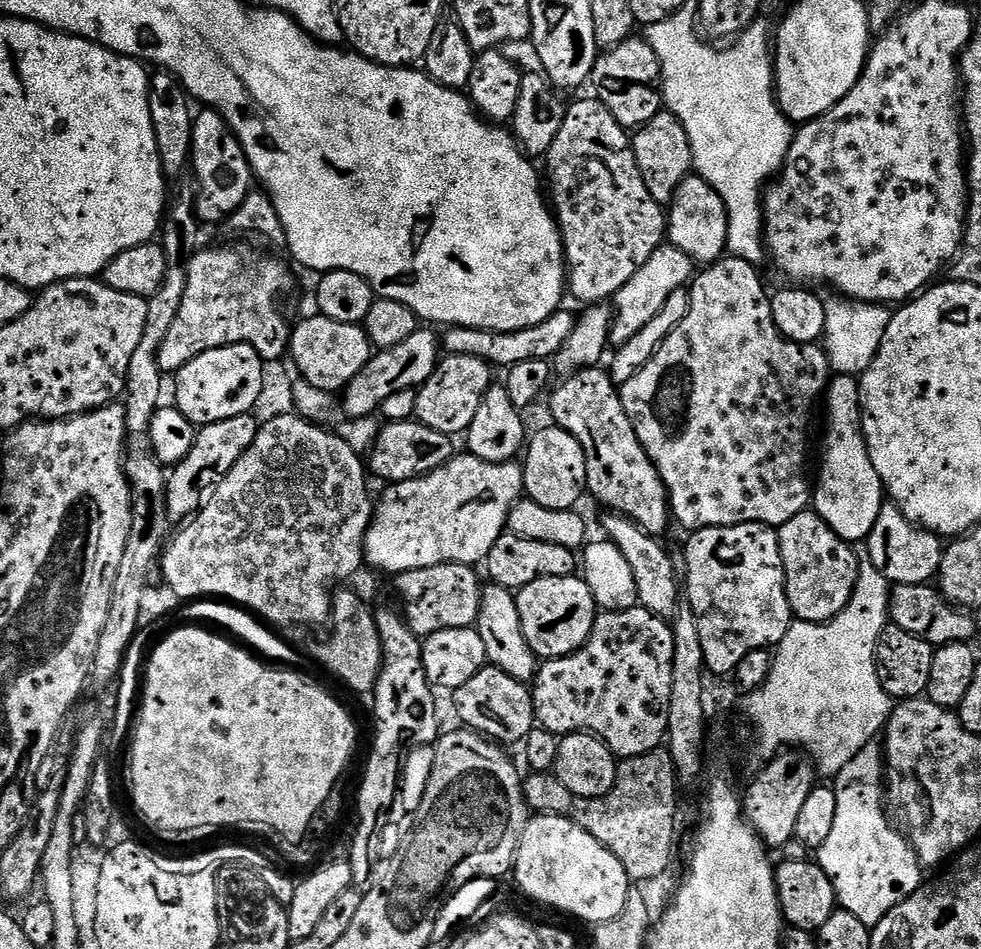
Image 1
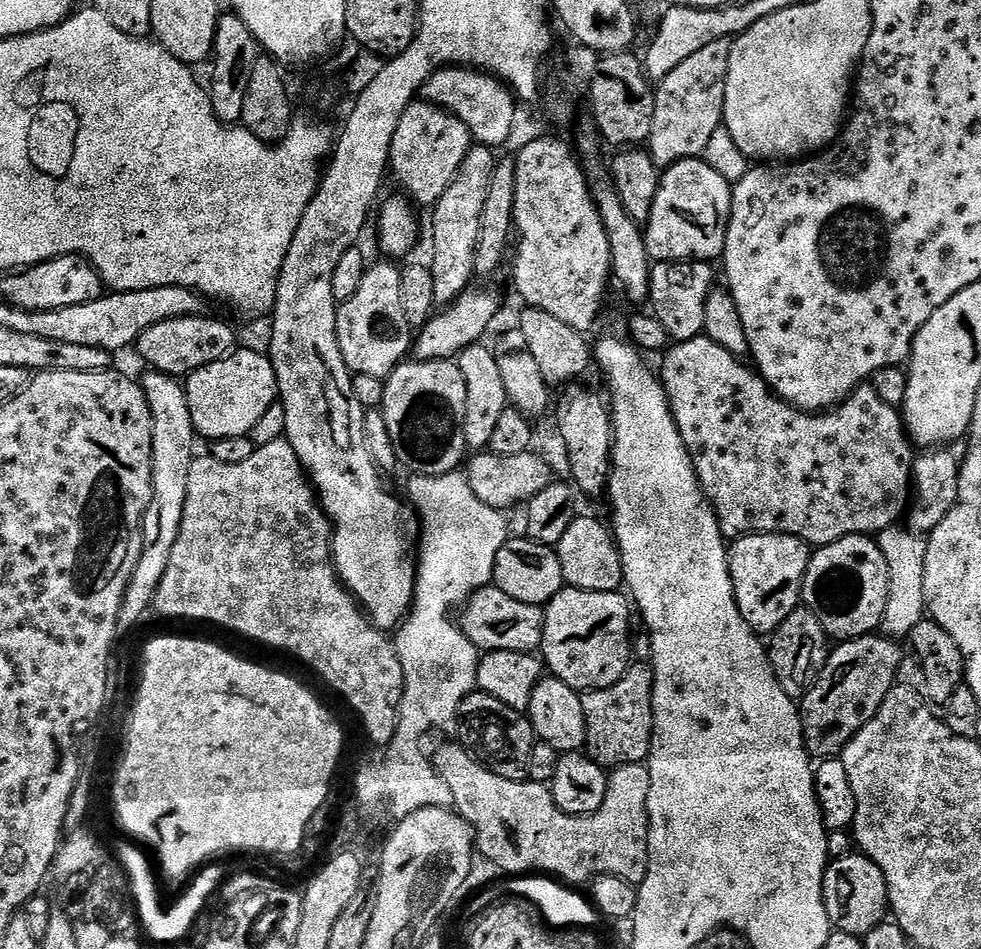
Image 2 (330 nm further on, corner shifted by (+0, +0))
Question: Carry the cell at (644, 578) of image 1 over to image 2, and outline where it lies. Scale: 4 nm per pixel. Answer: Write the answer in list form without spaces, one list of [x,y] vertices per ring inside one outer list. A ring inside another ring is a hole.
[[[576,386],[563,389],[564,397],[560,400],[560,440],[568,451],[568,468],[572,471],[570,480],[586,495],[603,497],[608,487],[608,475],[612,473],[612,414],[603,395],[600,397],[598,393],[591,392],[588,388],[572,387]]]

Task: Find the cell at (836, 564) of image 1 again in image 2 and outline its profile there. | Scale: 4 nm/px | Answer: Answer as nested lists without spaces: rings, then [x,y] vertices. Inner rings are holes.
[[[861,534],[819,545],[809,555],[808,569],[800,587],[800,598],[803,607],[809,608],[818,618],[818,622],[822,622],[824,633],[833,641],[843,642],[875,633],[883,625],[889,586],[886,558],[882,554],[879,543],[871,535]]]

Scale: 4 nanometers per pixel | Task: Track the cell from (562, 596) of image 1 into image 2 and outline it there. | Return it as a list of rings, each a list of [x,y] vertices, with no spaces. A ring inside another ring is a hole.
[[[565,586],[549,604],[543,605],[543,610],[544,633],[539,651],[555,679],[583,694],[614,686],[624,677],[630,667],[628,623],[633,609],[623,591],[587,592]]]

